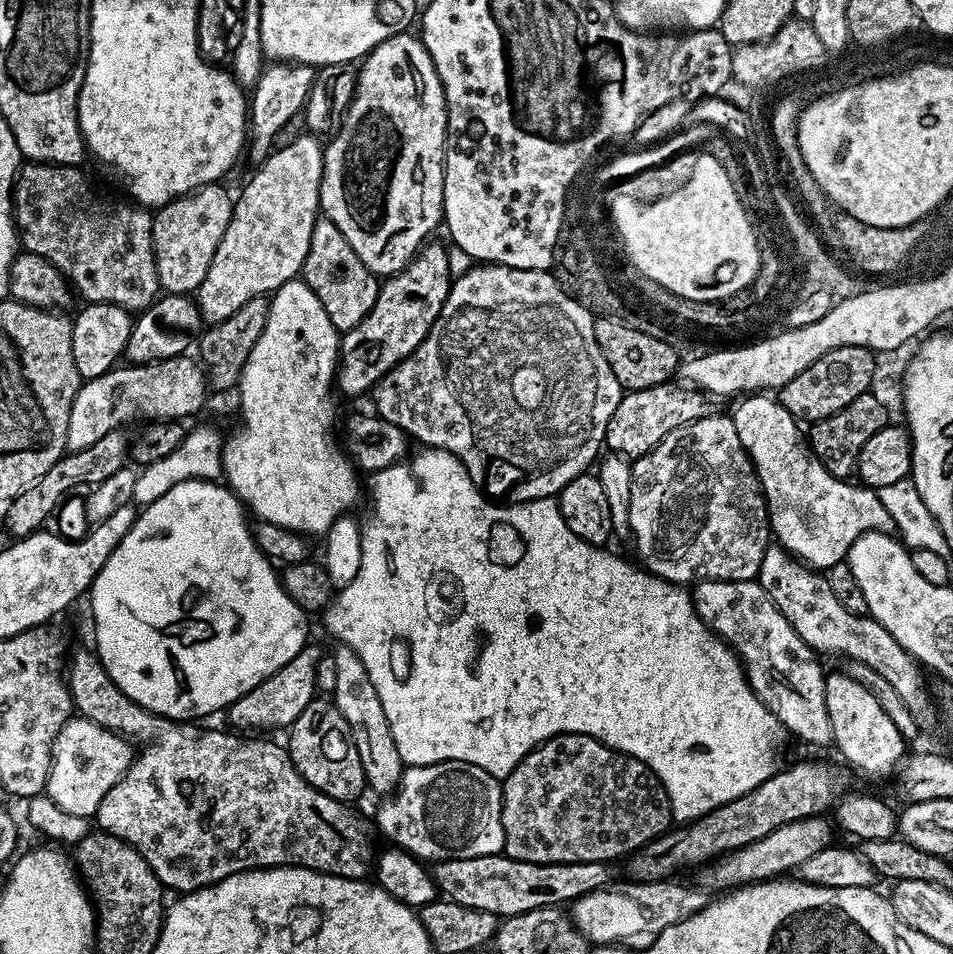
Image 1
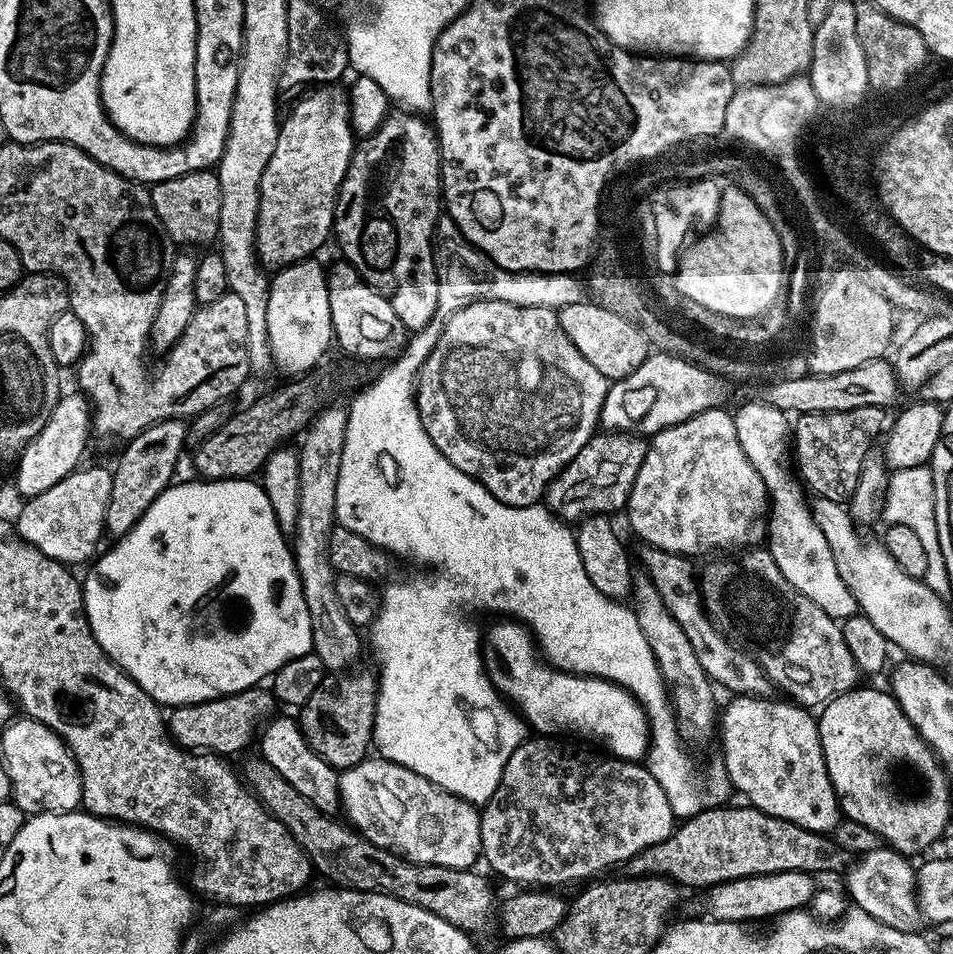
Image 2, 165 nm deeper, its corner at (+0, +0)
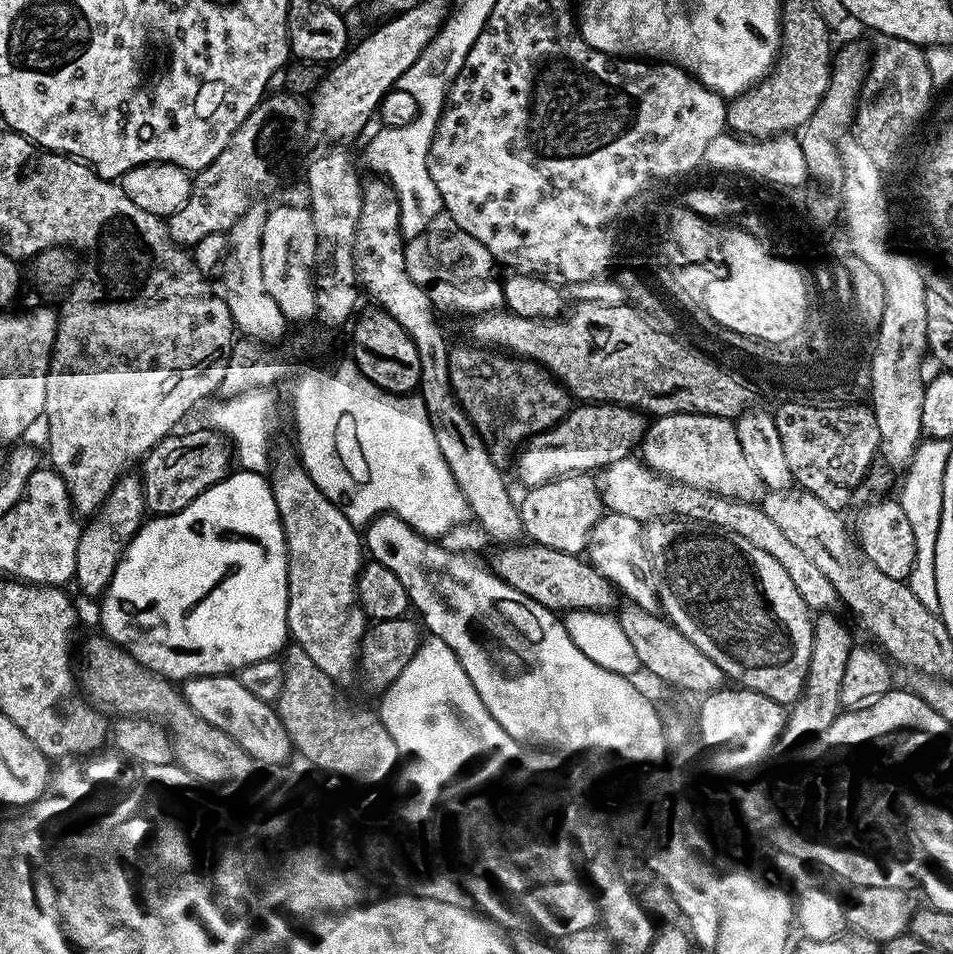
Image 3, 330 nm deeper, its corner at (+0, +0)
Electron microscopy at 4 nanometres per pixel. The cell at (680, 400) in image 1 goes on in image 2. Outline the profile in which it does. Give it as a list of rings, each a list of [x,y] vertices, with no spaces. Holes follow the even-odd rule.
[[[636,434],[593,435],[586,447],[560,471],[547,489],[547,499],[552,499],[551,507],[558,510],[561,517],[573,522],[589,514],[613,514],[625,507],[632,493],[632,484],[648,452],[648,444]]]

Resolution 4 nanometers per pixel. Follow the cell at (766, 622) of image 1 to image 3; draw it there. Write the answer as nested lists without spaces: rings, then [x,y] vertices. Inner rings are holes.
[[[608,512],[601,516],[600,521],[592,527],[588,534],[587,559],[605,578],[611,580],[621,593],[624,591],[631,603],[637,604],[647,612],[659,613],[660,599],[656,596],[656,589],[650,579],[649,565],[646,563],[645,557],[641,555],[644,551],[641,525],[626,514]]]

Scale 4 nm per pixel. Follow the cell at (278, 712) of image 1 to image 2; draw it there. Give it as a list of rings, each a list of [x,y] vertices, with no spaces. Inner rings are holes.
[[[264,686],[197,704],[182,704],[167,713],[166,732],[185,750],[207,750],[213,754],[240,752],[251,740],[253,743],[254,733],[273,715],[272,707],[277,704],[276,697]]]

